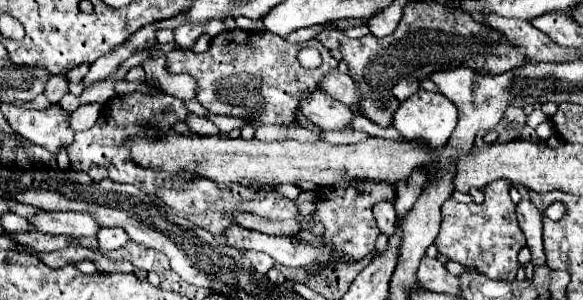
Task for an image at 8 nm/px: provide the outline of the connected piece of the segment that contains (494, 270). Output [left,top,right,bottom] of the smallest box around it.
[435,179,525,280]

